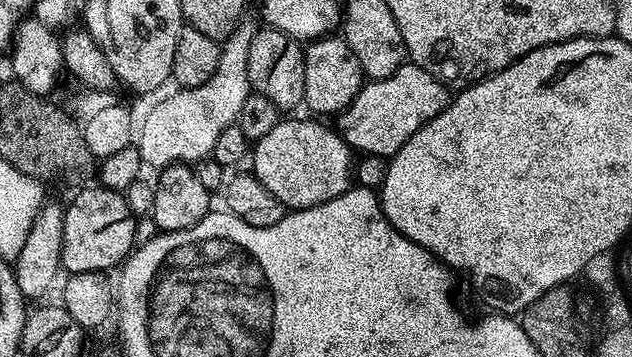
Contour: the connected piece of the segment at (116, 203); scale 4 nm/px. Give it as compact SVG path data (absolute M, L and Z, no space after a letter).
M85 185L64 208L63 245L61 246L61 266L69 275L104 271L120 268L134 250L137 239L135 214L129 208L126 196L120 190L104 185Z

